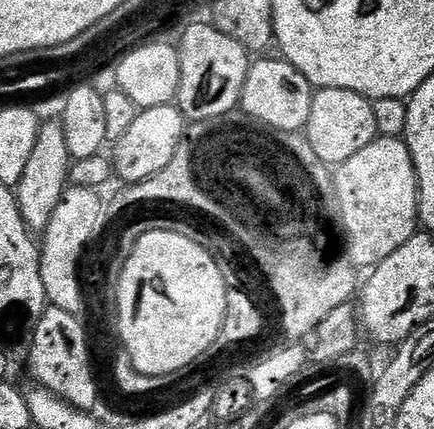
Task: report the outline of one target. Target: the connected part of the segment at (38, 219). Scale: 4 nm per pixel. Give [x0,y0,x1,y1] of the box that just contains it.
[16,119,72,233]

